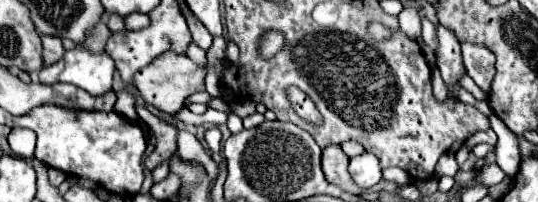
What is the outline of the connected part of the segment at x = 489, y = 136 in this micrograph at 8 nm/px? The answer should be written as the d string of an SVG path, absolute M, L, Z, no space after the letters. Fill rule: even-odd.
M490 127L488 131L476 131L476 133L470 137L470 141L466 141L468 147L474 147L474 145L478 145L478 143L490 143L490 145L496 143L496 133L492 131L492 127Z

